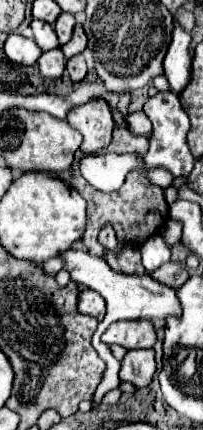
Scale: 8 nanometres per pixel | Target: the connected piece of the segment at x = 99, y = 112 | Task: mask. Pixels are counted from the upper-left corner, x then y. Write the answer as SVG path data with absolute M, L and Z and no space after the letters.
M105 98L75 106L67 116L69 126L83 134L81 150L85 154L95 154L109 146L111 132L113 132L113 118L111 108Z

